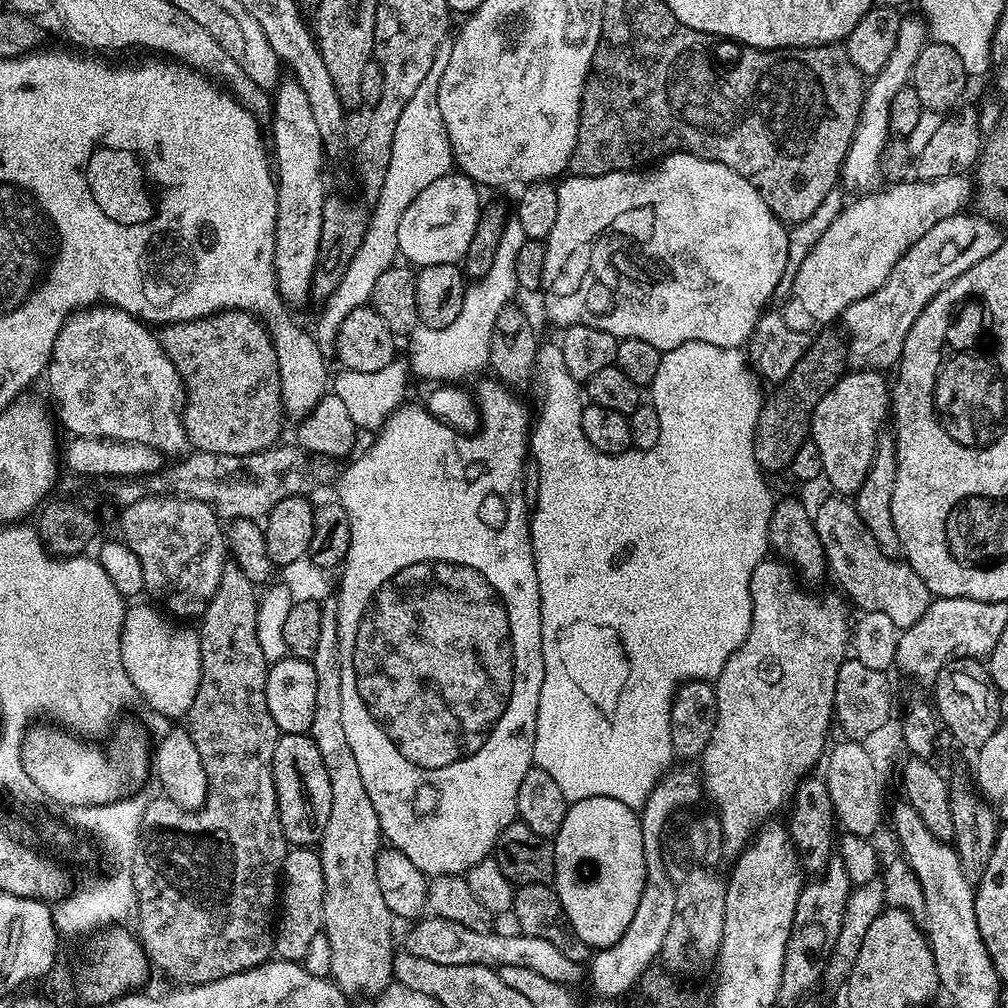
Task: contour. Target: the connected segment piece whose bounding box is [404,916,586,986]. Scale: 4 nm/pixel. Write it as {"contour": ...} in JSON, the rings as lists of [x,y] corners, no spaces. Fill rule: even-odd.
{"contour":[[[428,916],[415,923],[406,936],[405,951],[414,957],[424,957],[427,961],[442,966],[486,966],[500,969],[502,966],[526,966],[526,970],[534,970],[534,974],[542,974],[542,978],[550,978],[550,982],[558,982],[565,986],[573,986],[580,979],[585,979],[586,972],[576,964],[558,946],[550,946],[542,938],[534,938],[523,934],[511,936],[508,932],[497,930],[470,930],[458,922],[449,919]]]}

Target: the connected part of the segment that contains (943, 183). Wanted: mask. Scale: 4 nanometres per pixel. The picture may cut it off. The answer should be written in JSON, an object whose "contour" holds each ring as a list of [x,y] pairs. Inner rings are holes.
{"contour":[[[966,174],[950,175],[949,178],[922,180],[919,178],[900,181],[874,193],[867,193],[846,207],[819,236],[803,258],[792,282],[792,294],[785,299],[785,321],[792,330],[805,333],[806,326],[818,324],[824,328],[833,324],[854,302],[868,297],[885,284],[890,271],[899,258],[914,242],[943,218],[959,215],[974,200],[974,184]]]}

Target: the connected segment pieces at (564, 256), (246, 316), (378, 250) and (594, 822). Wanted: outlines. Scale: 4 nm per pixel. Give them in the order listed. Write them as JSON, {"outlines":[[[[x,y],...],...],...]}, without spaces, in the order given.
{"outlines":[[[[671,152],[668,156],[663,157],[659,162],[653,163],[651,166],[645,167],[643,170],[633,170],[631,172],[611,172],[610,174],[602,174],[601,176],[573,176],[565,175],[563,179],[556,184],[556,193],[558,194],[558,218],[554,221],[554,230],[550,230],[548,239],[545,243],[546,250],[546,266],[542,272],[542,293],[544,292],[544,308],[552,315],[552,320],[559,326],[567,326],[570,324],[581,324],[582,326],[590,326],[598,330],[604,330],[606,334],[616,337],[617,340],[625,340],[626,338],[642,338],[642,342],[650,342],[650,346],[654,346],[662,354],[674,350],[678,346],[682,346],[686,342],[710,342],[710,346],[718,346],[719,348],[738,348],[743,349],[745,345],[751,341],[756,324],[762,315],[762,309],[767,305],[767,300],[776,292],[776,287],[780,284],[780,279],[784,276],[784,271],[788,268],[788,232],[783,220],[779,220],[777,216],[766,206],[766,202],[762,198],[762,194],[758,194],[758,190],[750,182],[746,182],[746,178],[742,178],[742,174],[738,174],[734,170],[730,170],[730,166],[722,166],[722,162],[714,162],[713,160],[703,160],[689,152]]],[[[232,309],[190,322],[163,325],[158,335],[184,382],[186,399],[182,415],[193,449],[204,453],[248,455],[267,450],[281,439],[286,414],[278,358],[271,334],[257,317],[251,312]]],[[[434,70],[428,80],[418,86],[414,98],[410,98],[406,110],[402,110],[402,118],[398,120],[398,130],[394,132],[394,146],[390,152],[390,170],[386,170],[386,182],[382,186],[379,198],[374,202],[370,212],[368,229],[364,235],[358,254],[354,254],[354,262],[346,268],[342,282],[323,301],[320,318],[314,327],[314,335],[318,346],[325,353],[331,353],[336,347],[336,339],[342,330],[342,322],[350,315],[354,306],[352,288],[370,290],[378,278],[382,278],[386,265],[389,263],[388,252],[395,253],[396,221],[402,218],[406,206],[414,202],[416,194],[423,190],[425,184],[438,182],[446,173],[453,171],[454,161],[450,138],[442,120],[442,110],[436,101],[436,88],[440,85],[439,71]]],[[[586,798],[585,800],[577,800],[569,803],[568,813],[566,814],[566,818],[562,818],[562,826],[558,830],[558,834],[554,837],[552,849],[556,855],[554,887],[558,898],[562,902],[562,910],[570,922],[574,934],[578,934],[578,938],[582,938],[582,942],[586,942],[589,949],[592,950],[614,946],[614,942],[618,942],[618,938],[622,938],[622,934],[626,934],[630,922],[634,922],[634,910],[638,910],[638,902],[642,898],[642,890],[646,882],[646,858],[642,854],[642,826],[640,825],[640,817],[637,809],[618,802],[618,798]]]]}

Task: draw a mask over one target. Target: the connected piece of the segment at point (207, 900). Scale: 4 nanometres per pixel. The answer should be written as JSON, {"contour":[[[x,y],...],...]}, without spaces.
{"contour":[[[235,562],[225,563],[224,573],[214,592],[214,598],[206,606],[204,615],[199,617],[198,631],[201,640],[201,682],[197,696],[186,715],[186,729],[198,748],[200,758],[204,754],[224,756],[216,760],[224,760],[224,770],[234,770],[234,848],[238,852],[238,866],[230,874],[230,882],[226,888],[204,892],[204,888],[196,894],[180,894],[172,892],[172,882],[178,884],[176,878],[180,874],[170,874],[170,870],[160,872],[162,868],[156,862],[156,854],[146,854],[142,848],[131,849],[132,885],[136,891],[135,915],[140,915],[140,932],[138,939],[148,955],[148,963],[156,968],[176,986],[205,984],[226,978],[230,974],[246,972],[260,964],[268,963],[273,955],[274,913],[278,908],[278,881],[281,879],[281,864],[286,858],[290,845],[284,837],[280,825],[280,812],[276,808],[276,787],[272,777],[274,762],[274,746],[281,738],[281,731],[274,718],[270,718],[270,706],[266,706],[266,678],[270,661],[262,654],[262,646],[256,637],[258,630],[257,585],[242,574]]]}

